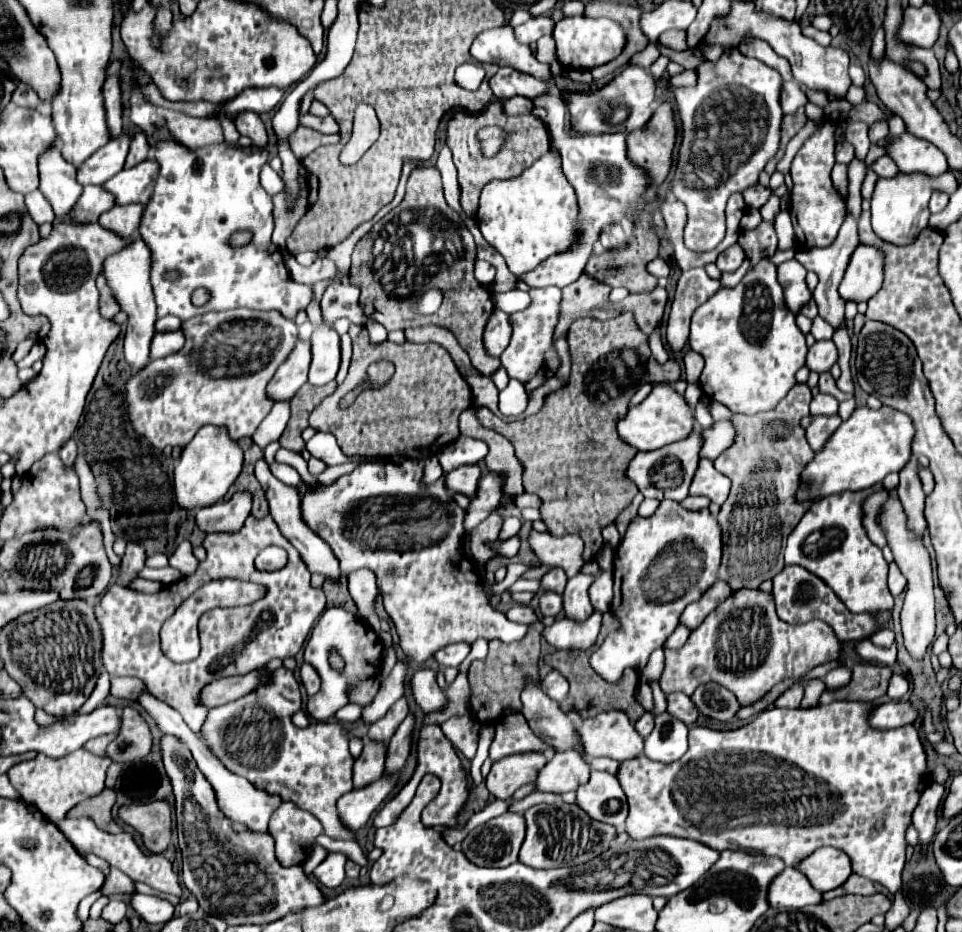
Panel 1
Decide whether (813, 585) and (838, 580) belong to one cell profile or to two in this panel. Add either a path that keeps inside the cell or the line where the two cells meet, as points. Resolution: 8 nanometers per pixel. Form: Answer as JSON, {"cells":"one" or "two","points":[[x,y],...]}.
{"cells":"two","points":[[786,565],[802,566],[809,570],[809,572],[819,576],[819,578],[822,578],[833,589],[839,600],[855,614],[878,613],[891,610]]}

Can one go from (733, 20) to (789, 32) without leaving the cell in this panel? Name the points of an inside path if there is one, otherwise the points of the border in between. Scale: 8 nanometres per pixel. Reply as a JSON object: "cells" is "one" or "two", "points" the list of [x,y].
{"cells":"one","points":[[761,27]]}

